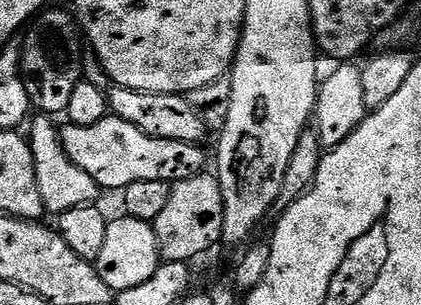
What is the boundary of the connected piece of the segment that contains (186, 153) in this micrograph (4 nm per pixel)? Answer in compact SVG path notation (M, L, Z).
M110 114L101 122L93 122L93 126L77 126L70 122L64 125L59 141L63 144L65 154L69 154L71 161L81 166L81 170L85 170L85 174L89 174L89 178L93 178L93 182L97 182L103 190L122 190L133 182L184 180L205 168L204 149L200 145L150 136L133 126L133 122L125 122Z

